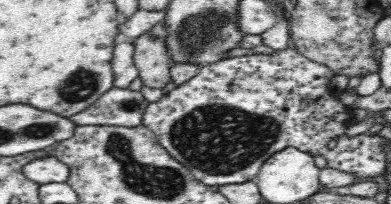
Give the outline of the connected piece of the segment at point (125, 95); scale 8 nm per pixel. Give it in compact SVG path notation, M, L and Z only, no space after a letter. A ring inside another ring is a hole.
M111 87L107 93L83 113L73 115L75 125L118 125L137 127L149 102L140 91Z

